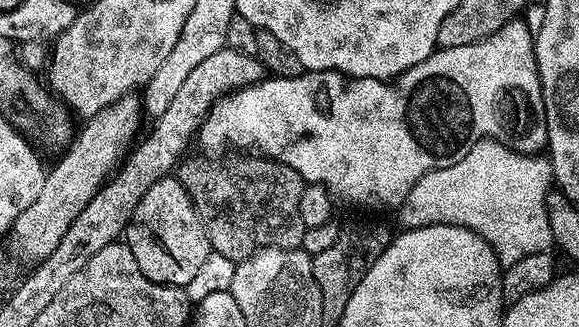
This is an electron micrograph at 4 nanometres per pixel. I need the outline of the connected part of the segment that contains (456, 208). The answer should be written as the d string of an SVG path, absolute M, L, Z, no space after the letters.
M492 140L477 142L467 153L461 155L455 164L427 172L418 180L415 188L411 188L407 200L403 200L403 204L399 207L402 222L400 225L412 228L447 224L467 228L483 236L483 240L491 244L502 267L506 268L525 256L548 251L554 245L547 201L552 182L553 167L549 165L548 157L521 154L518 150L509 149L502 142Z

